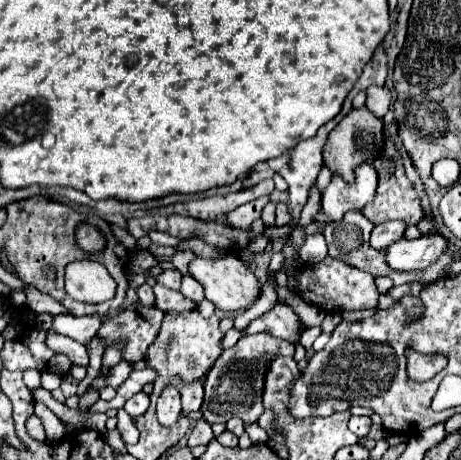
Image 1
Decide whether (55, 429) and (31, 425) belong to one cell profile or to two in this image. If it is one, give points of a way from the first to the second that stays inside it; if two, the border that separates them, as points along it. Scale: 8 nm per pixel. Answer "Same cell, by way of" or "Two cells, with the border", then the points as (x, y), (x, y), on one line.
Two cells, with the border (34, 414), (41, 419), (41, 422), (45, 427), (45, 432), (47, 433), (48, 441)

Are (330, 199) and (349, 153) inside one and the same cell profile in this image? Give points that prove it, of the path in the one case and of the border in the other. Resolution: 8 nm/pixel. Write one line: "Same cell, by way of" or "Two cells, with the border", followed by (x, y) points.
Two cells, with the border (333, 173), (338, 173), (338, 175), (343, 177), (343, 180), (352, 183), (354, 181), (354, 169), (359, 164), (371, 163)

